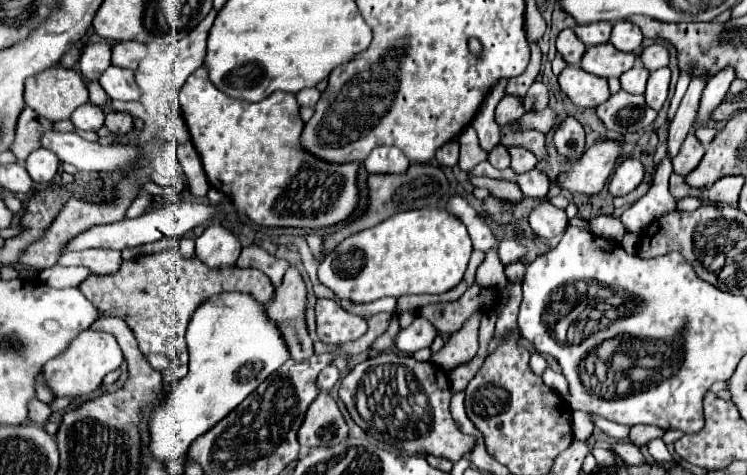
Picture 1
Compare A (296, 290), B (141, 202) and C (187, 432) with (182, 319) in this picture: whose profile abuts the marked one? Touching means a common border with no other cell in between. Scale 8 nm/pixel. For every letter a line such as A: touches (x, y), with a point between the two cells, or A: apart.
A: touches (273, 296)
B: apart
C: touches (210, 298)

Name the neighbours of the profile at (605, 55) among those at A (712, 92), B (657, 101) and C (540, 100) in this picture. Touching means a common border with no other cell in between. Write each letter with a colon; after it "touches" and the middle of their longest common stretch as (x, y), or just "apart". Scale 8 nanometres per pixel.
A: apart
B: apart
C: apart

